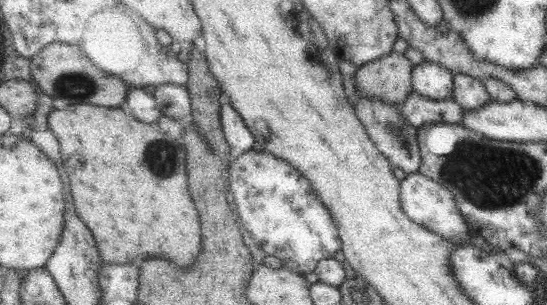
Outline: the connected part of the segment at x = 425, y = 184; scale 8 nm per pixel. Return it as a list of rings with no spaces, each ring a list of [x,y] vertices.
[[[419,173],[405,175],[400,181],[398,199],[401,210],[407,216],[407,219],[425,227],[429,232],[445,239],[461,236],[461,239],[467,241],[467,238],[471,236],[467,232],[467,225],[465,225],[463,216],[457,210],[452,193],[438,182]]]

